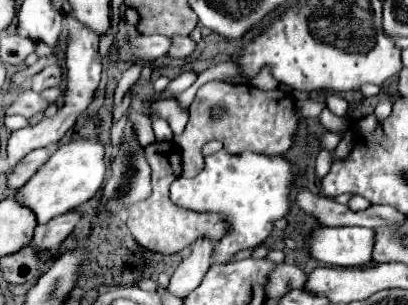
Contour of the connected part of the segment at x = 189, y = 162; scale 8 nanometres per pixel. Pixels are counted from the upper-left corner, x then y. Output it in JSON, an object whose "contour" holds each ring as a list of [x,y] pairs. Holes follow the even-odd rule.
{"contour":[[[213,80],[203,84],[197,90],[197,96],[193,104],[189,106],[189,122],[181,136],[175,136],[175,144],[181,150],[181,162],[183,162],[183,174],[185,178],[197,176],[203,166],[205,158],[201,154],[201,148],[209,140],[221,140],[223,148],[229,154],[243,154],[243,152],[257,152],[265,156],[277,156],[289,150],[293,144],[293,134],[297,128],[297,112],[293,96],[289,96],[283,90],[257,90],[253,86],[231,86],[221,80]],[[221,102],[225,106],[225,116],[219,120],[209,118],[209,108]]]}

